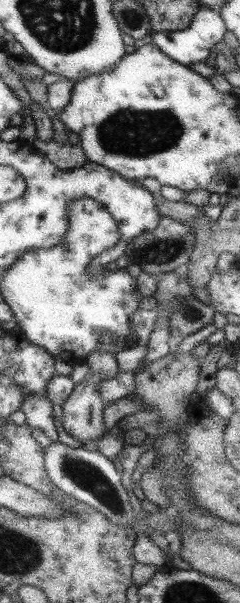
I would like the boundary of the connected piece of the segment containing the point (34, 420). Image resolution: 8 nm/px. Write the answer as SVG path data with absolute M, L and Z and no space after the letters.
M28 396L19 407L19 410L24 413L26 425L31 428L38 428L44 435L48 436L50 441L63 439L63 436L55 426L54 417L52 414L52 405L48 400L42 397Z

